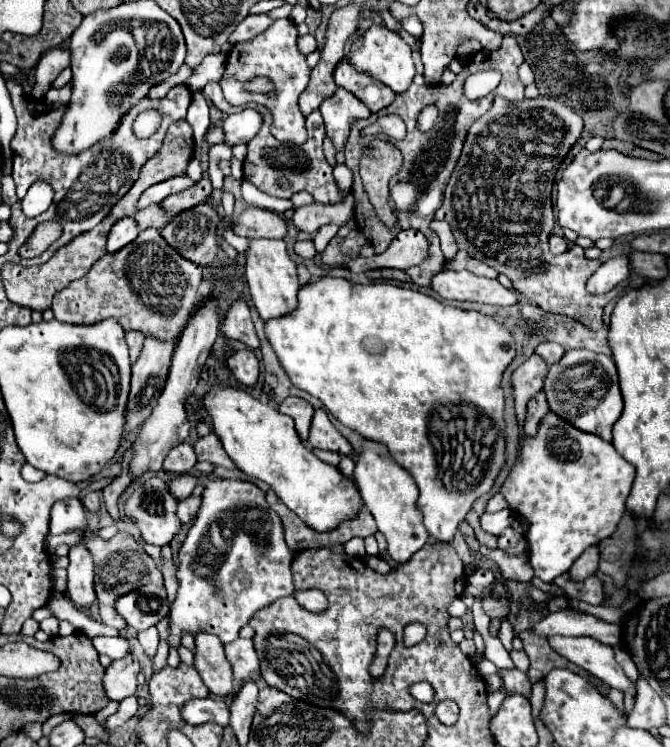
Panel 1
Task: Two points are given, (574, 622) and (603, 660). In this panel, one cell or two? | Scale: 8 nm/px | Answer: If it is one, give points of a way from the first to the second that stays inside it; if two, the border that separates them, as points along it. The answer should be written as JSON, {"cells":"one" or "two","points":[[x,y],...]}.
{"cells":"two","points":[[547,637],[555,635],[567,637],[589,636],[613,648]]}

